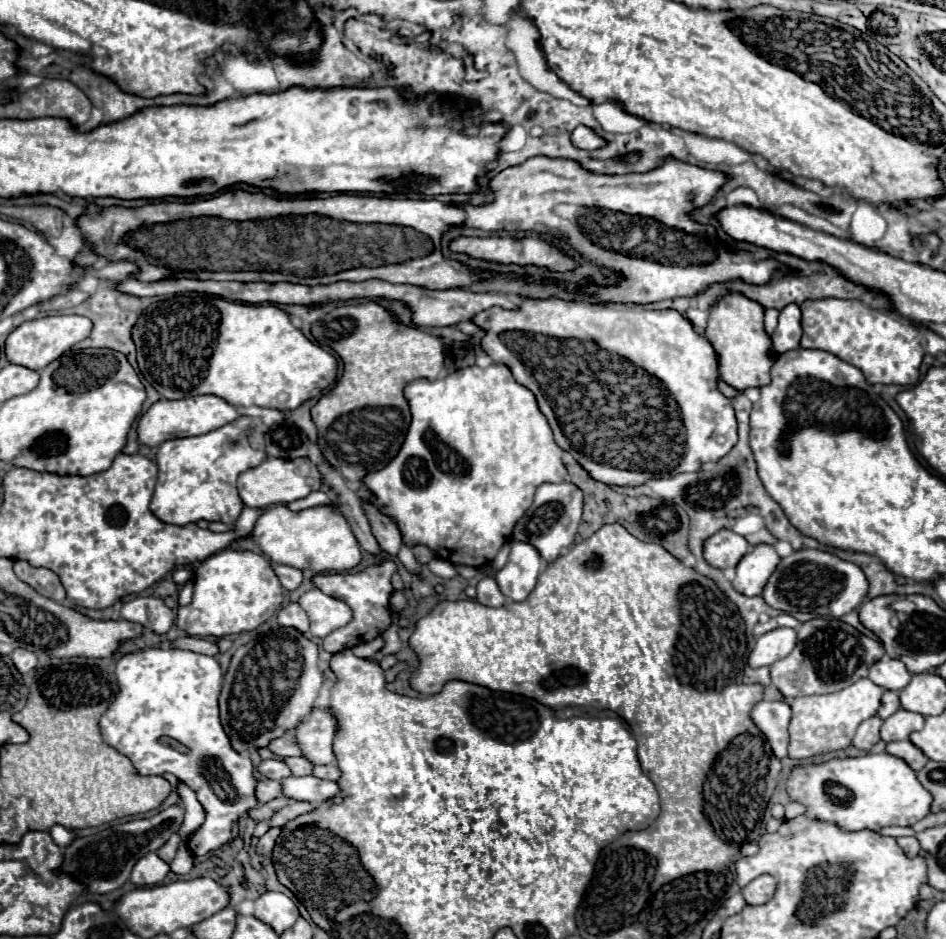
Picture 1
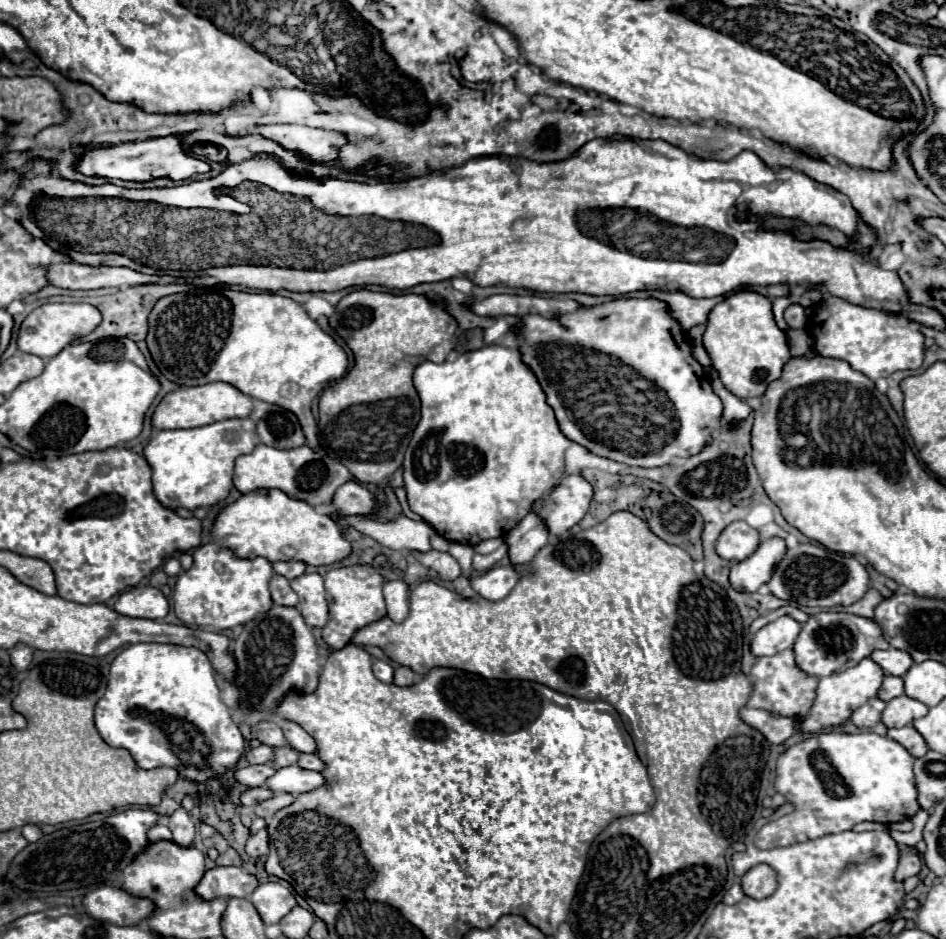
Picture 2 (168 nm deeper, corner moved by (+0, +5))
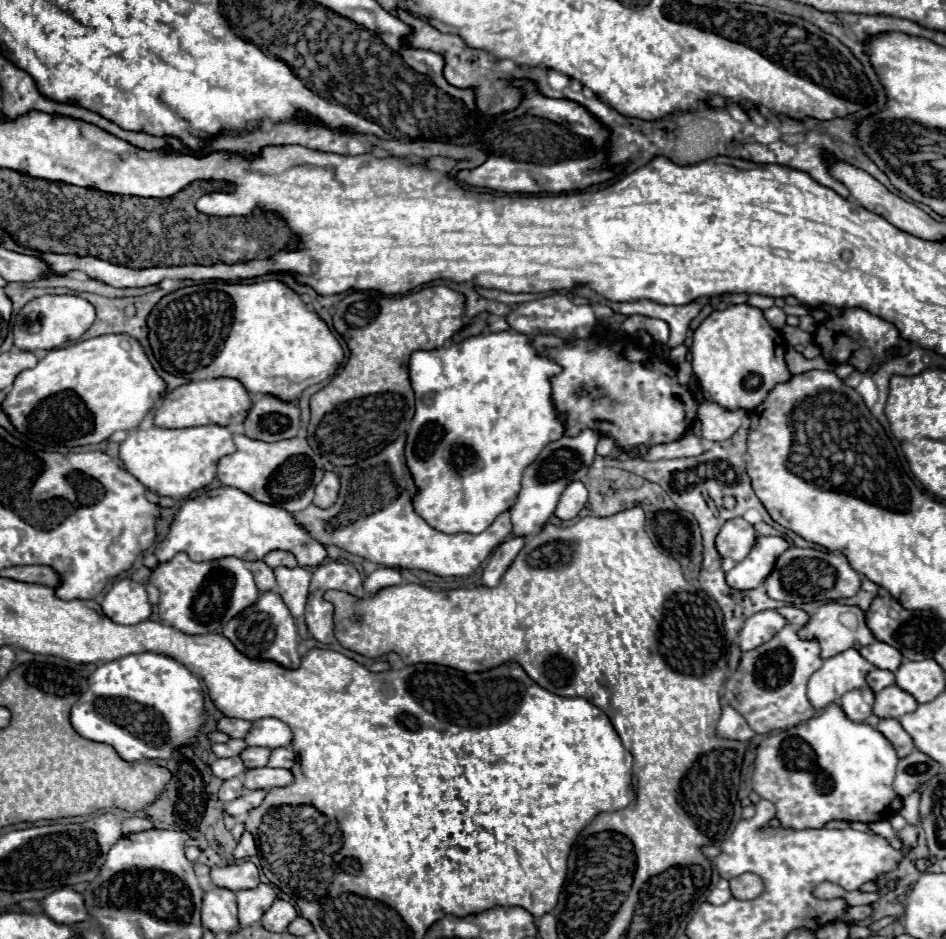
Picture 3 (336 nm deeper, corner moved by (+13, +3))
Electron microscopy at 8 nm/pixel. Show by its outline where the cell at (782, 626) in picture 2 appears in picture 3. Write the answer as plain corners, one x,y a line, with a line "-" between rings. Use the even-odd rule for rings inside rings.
766,609
750,615
740,629
740,649
750,651
752,647
758,647
764,639
772,639
772,635
776,635
784,625
786,619
778,611

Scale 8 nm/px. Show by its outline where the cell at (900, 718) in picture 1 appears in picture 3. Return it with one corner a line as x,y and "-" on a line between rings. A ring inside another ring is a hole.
894,683
894,685
888,685
888,687
884,687
882,691
876,693
874,713
880,719
886,719
886,717
900,719
902,715
916,711
916,707
918,707
916,699

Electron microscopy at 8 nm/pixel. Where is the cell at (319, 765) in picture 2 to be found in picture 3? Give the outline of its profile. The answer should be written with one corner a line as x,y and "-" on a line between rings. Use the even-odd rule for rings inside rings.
290,747
272,749
270,759
268,759
268,767
284,767
284,769
290,769
292,763
294,763
294,755
292,755
292,749

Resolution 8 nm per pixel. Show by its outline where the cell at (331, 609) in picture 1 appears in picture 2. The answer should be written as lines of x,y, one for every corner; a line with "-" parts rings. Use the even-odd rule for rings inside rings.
305,573
291,581
291,589
299,595
301,611
309,627
325,627
329,621
329,601
323,587
323,577
317,573

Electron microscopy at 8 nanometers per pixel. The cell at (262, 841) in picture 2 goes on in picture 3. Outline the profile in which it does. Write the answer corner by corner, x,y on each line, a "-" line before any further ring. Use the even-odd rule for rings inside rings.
244,831
240,843
238,843
236,851
234,851
234,857
236,857
236,859
248,859
248,857
254,857
256,853
258,853
258,851
256,851
254,837
252,837
248,831

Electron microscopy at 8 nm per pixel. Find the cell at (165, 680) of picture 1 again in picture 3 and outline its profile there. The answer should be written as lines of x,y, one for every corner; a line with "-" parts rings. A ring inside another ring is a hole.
158,653
126,655
100,665
88,679
88,691
70,709
70,717
76,733
92,741
112,745
126,761
170,759
180,745
196,741
196,733
206,721
200,681
182,663

